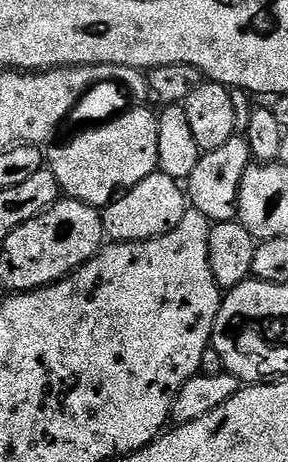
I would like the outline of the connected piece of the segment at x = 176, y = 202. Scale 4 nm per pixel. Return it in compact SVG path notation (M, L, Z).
M156 170L143 177L139 185L117 196L108 207L104 208L101 220L106 236L114 243L142 243L148 239L158 239L171 233L183 221L187 210L187 191L178 180L167 177Z

